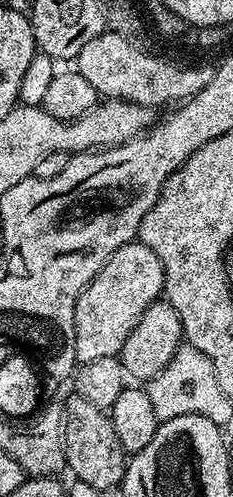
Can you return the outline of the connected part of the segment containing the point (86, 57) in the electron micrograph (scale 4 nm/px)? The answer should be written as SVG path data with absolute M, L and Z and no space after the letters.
M110 30L104 32L94 41L86 41L74 60L74 70L90 85L94 85L97 96L109 99L125 99L143 107L159 109L167 103L179 104L192 99L210 81L214 81L216 67L208 63L175 63L172 59L163 59L160 55L151 55L140 48L139 42L127 39Z

